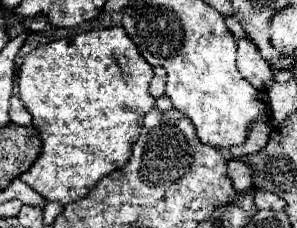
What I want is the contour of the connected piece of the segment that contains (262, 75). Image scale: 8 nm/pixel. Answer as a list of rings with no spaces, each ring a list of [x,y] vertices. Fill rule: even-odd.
[[[252,38],[238,40],[238,70],[258,90],[266,90],[274,82],[272,70],[268,62],[260,56],[260,50]]]

